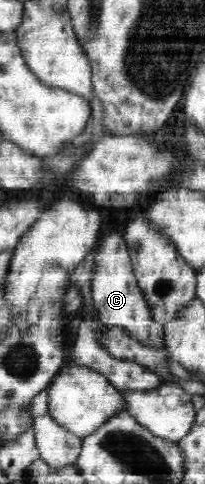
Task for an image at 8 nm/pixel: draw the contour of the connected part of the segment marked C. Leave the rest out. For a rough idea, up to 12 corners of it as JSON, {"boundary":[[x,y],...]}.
{"boundary":[[107,229],[91,273],[103,325],[161,348],[121,231]]}

